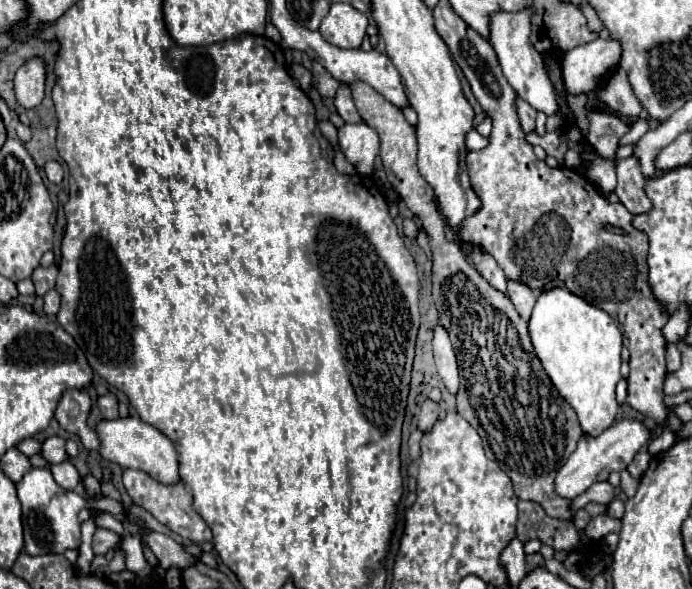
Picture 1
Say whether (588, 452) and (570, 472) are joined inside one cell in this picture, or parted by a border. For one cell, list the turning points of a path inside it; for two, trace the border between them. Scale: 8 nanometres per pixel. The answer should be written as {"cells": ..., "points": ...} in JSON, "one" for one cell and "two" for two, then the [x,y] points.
{"cells":"one","points":[[576,458]]}

